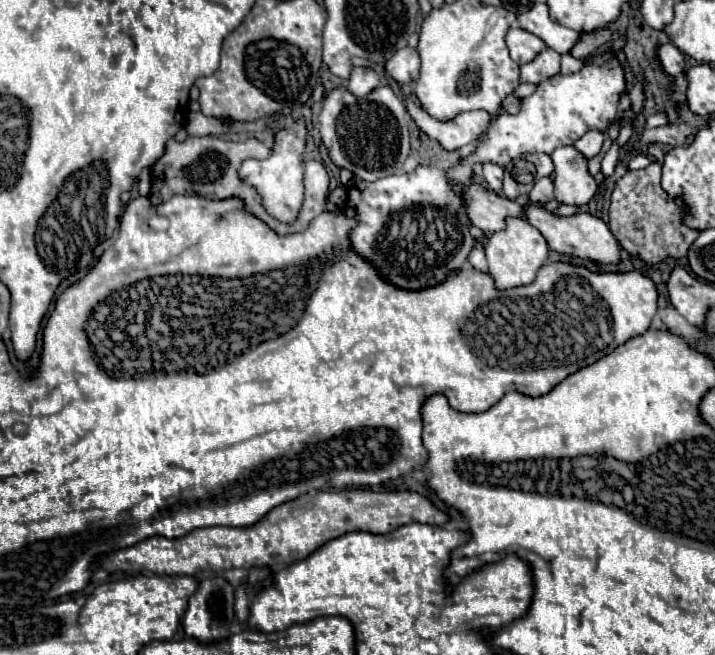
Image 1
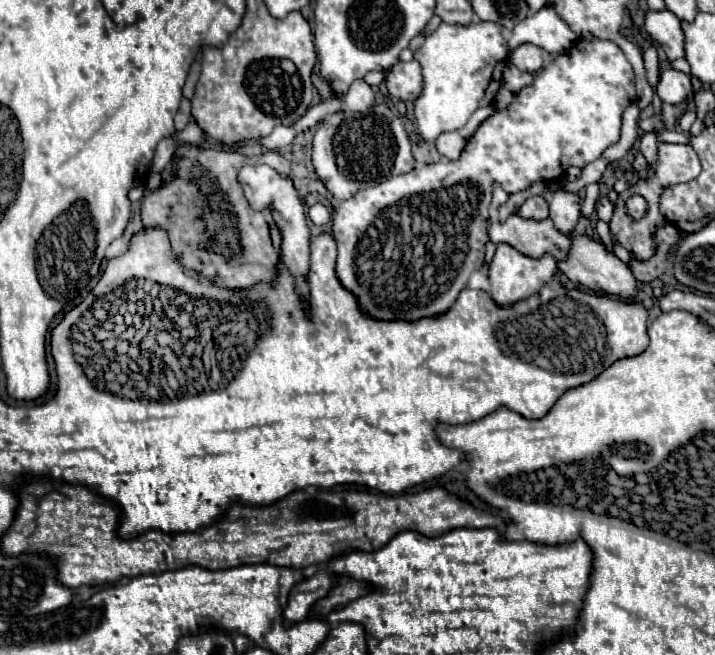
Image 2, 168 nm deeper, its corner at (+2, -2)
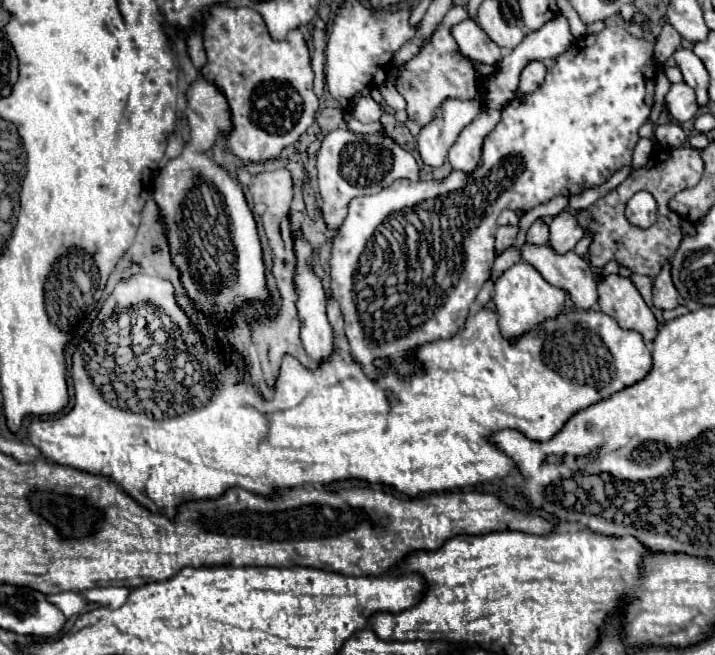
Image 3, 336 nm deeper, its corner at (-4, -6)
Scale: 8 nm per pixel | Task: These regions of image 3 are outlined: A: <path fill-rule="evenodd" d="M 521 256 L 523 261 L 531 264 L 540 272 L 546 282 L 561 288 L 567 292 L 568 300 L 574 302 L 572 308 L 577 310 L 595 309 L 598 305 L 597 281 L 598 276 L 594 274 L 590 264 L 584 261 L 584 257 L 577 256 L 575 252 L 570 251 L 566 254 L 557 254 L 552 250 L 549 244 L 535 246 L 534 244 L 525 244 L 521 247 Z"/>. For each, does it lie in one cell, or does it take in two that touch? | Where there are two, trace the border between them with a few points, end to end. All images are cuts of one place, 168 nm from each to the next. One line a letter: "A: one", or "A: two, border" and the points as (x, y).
A: one

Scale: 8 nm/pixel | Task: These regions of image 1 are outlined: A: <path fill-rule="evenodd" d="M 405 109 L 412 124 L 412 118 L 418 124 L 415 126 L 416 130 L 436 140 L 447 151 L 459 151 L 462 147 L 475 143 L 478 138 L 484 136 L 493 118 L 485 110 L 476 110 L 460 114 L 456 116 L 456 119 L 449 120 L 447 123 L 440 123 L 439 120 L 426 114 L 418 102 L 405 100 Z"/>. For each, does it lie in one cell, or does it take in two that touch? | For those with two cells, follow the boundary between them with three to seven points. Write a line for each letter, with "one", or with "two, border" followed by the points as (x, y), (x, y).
A: one

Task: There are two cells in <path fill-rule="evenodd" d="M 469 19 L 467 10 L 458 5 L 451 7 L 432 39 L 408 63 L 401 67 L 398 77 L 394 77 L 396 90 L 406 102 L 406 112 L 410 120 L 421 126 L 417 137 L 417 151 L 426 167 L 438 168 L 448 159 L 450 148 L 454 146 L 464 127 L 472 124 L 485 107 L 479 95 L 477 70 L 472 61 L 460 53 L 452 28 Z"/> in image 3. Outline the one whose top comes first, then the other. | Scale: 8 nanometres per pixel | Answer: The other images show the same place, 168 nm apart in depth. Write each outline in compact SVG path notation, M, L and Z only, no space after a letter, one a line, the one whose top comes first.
M458 5L451 7L440 25L437 26L432 39L425 44L421 51L408 63L401 67L398 77L394 77L396 90L406 102L406 112L410 120L424 127L436 117L439 106L446 100L460 99L467 101L479 95L477 70L472 61L460 53L456 40L452 36L452 28L469 19L467 10Z
M482 95L467 101L449 99L442 106L439 106L436 117L428 125L421 128L417 137L417 151L426 167L438 168L446 162L450 148L454 146L464 127L472 124L483 107L485 107L485 103Z

